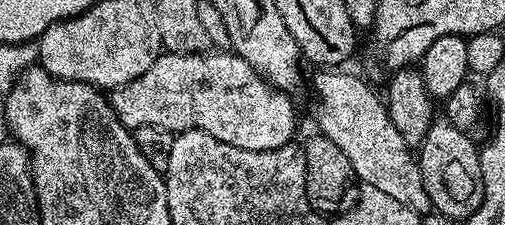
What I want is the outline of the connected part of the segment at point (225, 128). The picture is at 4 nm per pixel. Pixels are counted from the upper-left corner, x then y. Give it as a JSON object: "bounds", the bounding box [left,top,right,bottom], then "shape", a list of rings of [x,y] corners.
{"bounds":[109,49,295,151],"shape":[[[211,49],[206,53],[197,55],[173,55],[170,53],[160,54],[157,61],[153,61],[153,65],[149,65],[149,69],[145,69],[145,73],[141,73],[141,77],[137,77],[133,81],[129,81],[123,87],[114,88],[110,92],[109,102],[115,116],[122,123],[132,129],[141,125],[161,125],[161,129],[169,129],[173,132],[180,131],[208,131],[213,137],[217,137],[221,141],[225,141],[229,145],[233,145],[237,149],[249,149],[250,151],[268,151],[269,149],[277,149],[285,144],[292,142],[295,135],[295,107],[290,103],[288,96],[284,92],[275,89],[273,90],[270,83],[257,73],[257,69],[253,69],[253,65],[249,65],[249,61],[242,59],[240,55],[236,55],[227,49]]]}

